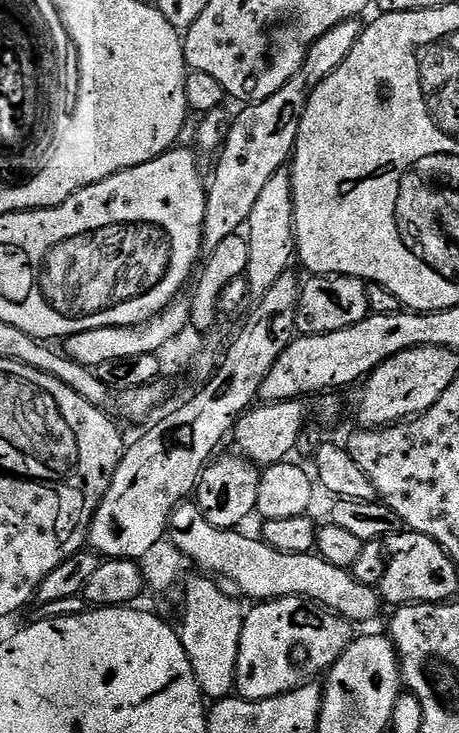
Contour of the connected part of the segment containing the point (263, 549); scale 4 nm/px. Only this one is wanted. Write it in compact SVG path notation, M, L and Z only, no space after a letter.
M185 502L172 511L166 536L185 561L193 560L200 567L197 569L209 577L229 580L233 584L231 587L241 597L249 596L252 602L302 596L305 600L314 600L324 608L337 612L349 622L372 620L382 609L379 591L362 586L362 582L358 582L349 569L330 566L330 562L312 552L282 554L282 550L274 550L274 546L267 544L263 538L256 537L255 540L247 536L244 530L210 526L200 505L195 502Z

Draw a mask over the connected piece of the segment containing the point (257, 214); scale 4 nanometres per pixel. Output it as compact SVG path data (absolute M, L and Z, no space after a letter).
M281 170L274 174L274 178L270 178L270 182L266 182L262 194L258 194L258 202L254 202L254 210L250 210L250 218L246 225L246 239L250 246L250 262L246 275L248 277L248 291L253 297L264 296L266 290L270 290L270 286L274 286L274 282L278 282L278 278L282 278L282 274L293 267L291 264L292 260L294 264L296 251L296 231L292 225L293 218L292 177L287 171Z

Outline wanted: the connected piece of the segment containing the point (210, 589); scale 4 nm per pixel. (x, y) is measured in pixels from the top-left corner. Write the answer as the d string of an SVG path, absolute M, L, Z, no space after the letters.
M196 574L184 588L184 621L178 624L180 641L194 670L194 678L201 693L212 702L233 695L236 686L238 646L246 615L245 609L240 609L241 601L231 591L223 592L219 586L221 587L215 579Z

